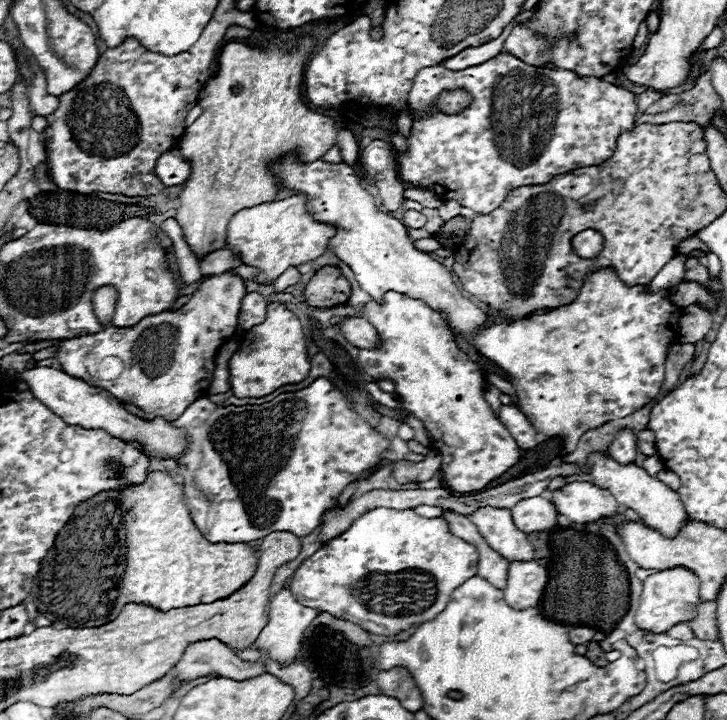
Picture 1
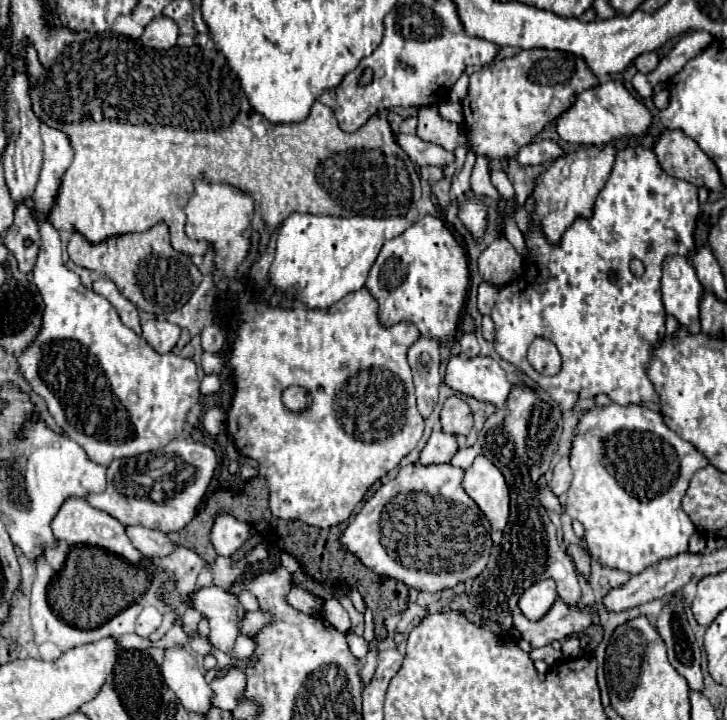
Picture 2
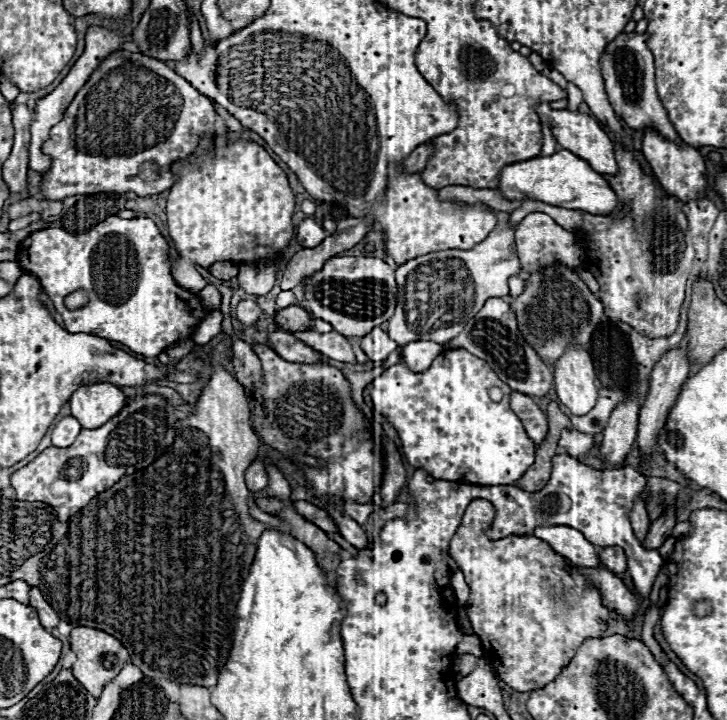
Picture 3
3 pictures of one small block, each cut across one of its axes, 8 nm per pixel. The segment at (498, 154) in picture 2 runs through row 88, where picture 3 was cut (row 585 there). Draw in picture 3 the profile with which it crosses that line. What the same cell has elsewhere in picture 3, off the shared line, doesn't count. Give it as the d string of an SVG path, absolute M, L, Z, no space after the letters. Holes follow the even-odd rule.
M472 500L464 512L462 526L456 530L450 542L450 556L464 572L470 586L470 598L464 604L466 614L472 622L476 636L482 640L484 658L498 672L498 678L504 680L510 688L518 692L530 692L552 682L560 670L570 662L576 648L586 638L598 638L606 630L610 618L608 608L602 606L598 590L590 588L586 580L576 574L560 554L556 554L546 542L536 536L508 536L502 540L488 540L484 530L494 520L494 508L488 500ZM514 602L512 610L506 610L504 604Z

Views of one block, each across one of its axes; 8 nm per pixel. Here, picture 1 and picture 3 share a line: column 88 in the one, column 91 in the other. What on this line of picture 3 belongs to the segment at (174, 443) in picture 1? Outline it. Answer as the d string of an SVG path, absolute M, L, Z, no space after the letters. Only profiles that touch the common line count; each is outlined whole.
M110 382L80 386L70 398L72 416L82 424L82 428L102 426L114 418L124 408L124 404L124 392Z

